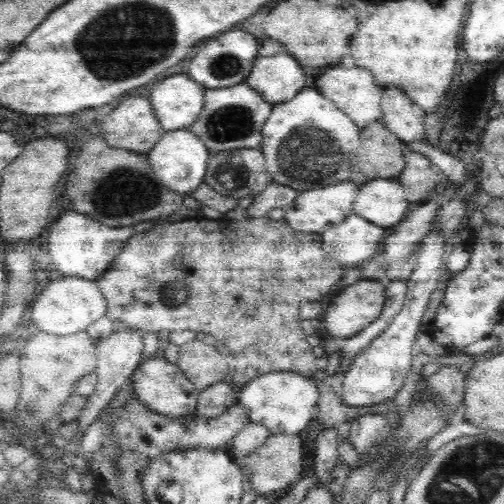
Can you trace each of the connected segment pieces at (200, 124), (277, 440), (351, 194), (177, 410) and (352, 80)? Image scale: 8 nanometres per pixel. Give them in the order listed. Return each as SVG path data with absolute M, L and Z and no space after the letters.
M245 82L226 88L206 89L204 106L198 120L188 128L192 130L211 151L231 151L241 148L256 148L263 139L261 130L270 116L273 104L264 100Z
M276 433L271 434L266 442L253 453L238 455L232 459L240 468L245 480L250 482L254 491L260 493L261 496L277 495L300 480L303 471L302 445L303 440L300 434Z
M351 181L340 182L327 188L314 189L299 194L296 201L284 208L286 211L285 222L294 230L304 233L324 233L328 228L342 223L346 216L352 213L353 205L360 191L361 184Z
M153 357L141 361L139 366L133 372L132 386L137 399L147 406L152 412L162 416L188 416L197 412L198 396L200 391L194 386L194 383L184 373L177 364L168 362L164 357Z
M332 68L317 80L311 80L311 83L340 110L346 110L345 113L361 128L368 123L380 121L383 117L380 96L383 96L384 88L375 83L372 72L368 72L366 68L342 68L340 72L338 68Z

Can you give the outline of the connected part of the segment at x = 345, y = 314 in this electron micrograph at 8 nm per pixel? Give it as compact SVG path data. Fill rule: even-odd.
M360 278L356 284L344 287L338 295L333 296L330 305L323 311L321 317L332 339L352 338L377 320L386 300L386 289L386 280Z

